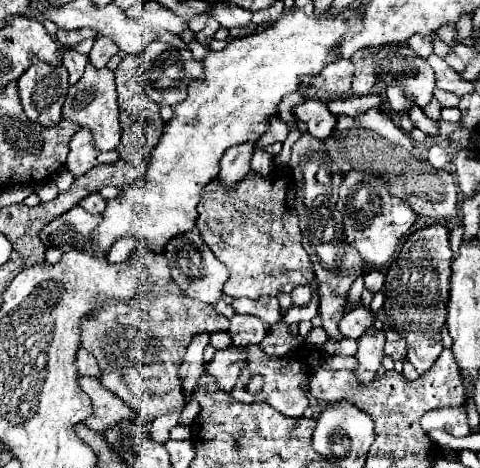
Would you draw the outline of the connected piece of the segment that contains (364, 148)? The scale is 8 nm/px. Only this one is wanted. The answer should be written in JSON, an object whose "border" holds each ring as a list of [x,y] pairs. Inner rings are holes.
{"border":[[[368,110],[362,116],[350,118],[350,116],[338,116],[338,126],[332,138],[326,140],[326,150],[332,154],[332,160],[338,164],[340,172],[346,174],[348,170],[374,170],[374,172],[386,172],[390,166],[390,192],[398,198],[404,198],[410,202],[412,210],[416,214],[434,218],[436,222],[450,222],[458,216],[458,192],[456,192],[456,184],[454,184],[454,176],[446,170],[434,170],[428,160],[424,158],[424,148],[422,154],[418,154],[418,144],[406,136],[394,122],[390,116],[382,114],[380,110]]]}

